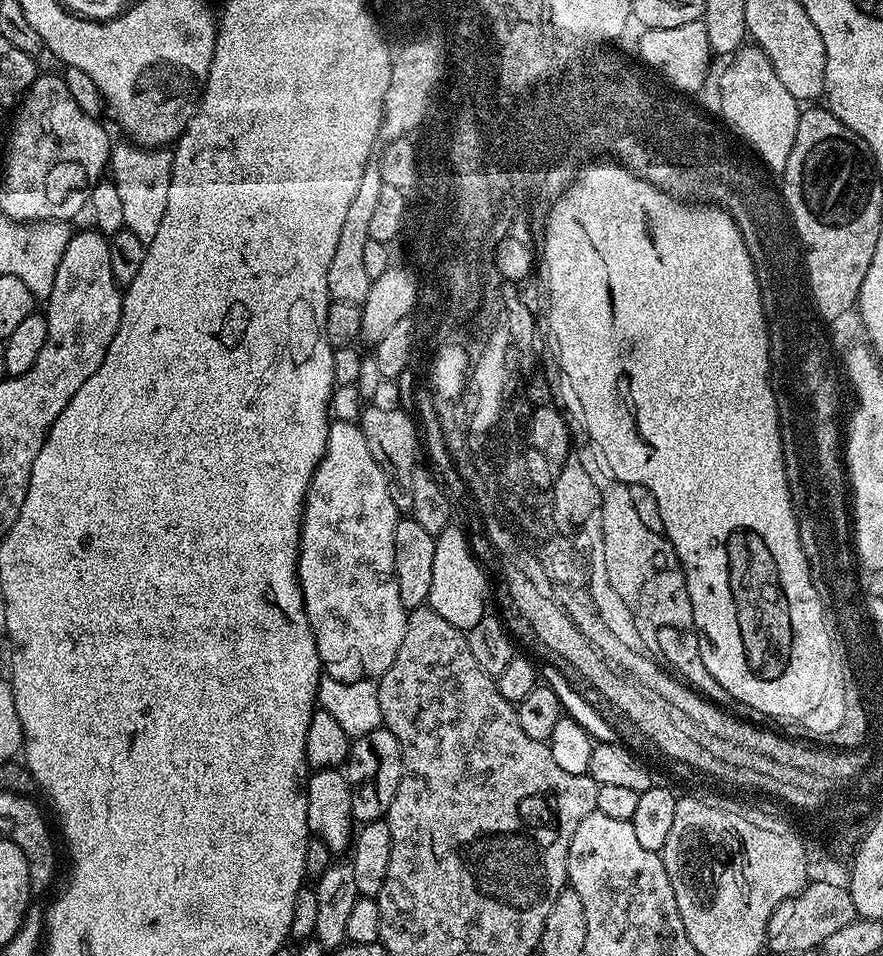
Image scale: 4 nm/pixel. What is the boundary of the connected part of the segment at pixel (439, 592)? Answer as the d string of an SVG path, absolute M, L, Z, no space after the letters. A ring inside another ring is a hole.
M449 526L442 530L434 546L434 574L430 581L427 607L434 609L455 628L467 630L478 626L478 622L489 611L487 579L489 577L473 552L465 529Z

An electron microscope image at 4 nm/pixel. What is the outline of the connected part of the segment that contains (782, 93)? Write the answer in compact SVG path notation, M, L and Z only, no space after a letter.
M757 46L748 47L741 47L727 61L729 64L720 76L720 112L724 115L723 123L745 140L743 143L769 173L780 174L786 166L786 158L790 158L802 108L790 90L782 86L778 74L774 74L774 66L770 66L770 58L766 58L764 51Z

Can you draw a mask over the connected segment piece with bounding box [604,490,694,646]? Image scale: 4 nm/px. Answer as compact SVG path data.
M620 490L620 496L622 502L618 502L618 506L606 506L606 578L610 578L610 586L618 590L618 598L634 618L634 626L638 626L638 639L652 646L660 628L691 629L694 610L674 546L667 536L650 530L650 526L642 523L638 509L630 498L630 491Z

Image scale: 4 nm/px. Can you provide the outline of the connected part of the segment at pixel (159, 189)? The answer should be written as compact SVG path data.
M124 142L128 144L113 143L112 155L110 157L110 178L118 186L118 195L122 201L124 211L124 226L130 230L130 234L135 234L136 237L142 238L144 244L154 242L154 234L158 234L158 226L162 226L162 214L166 214L166 197L170 194L170 174L172 173L172 153L167 147L145 148L135 142Z

